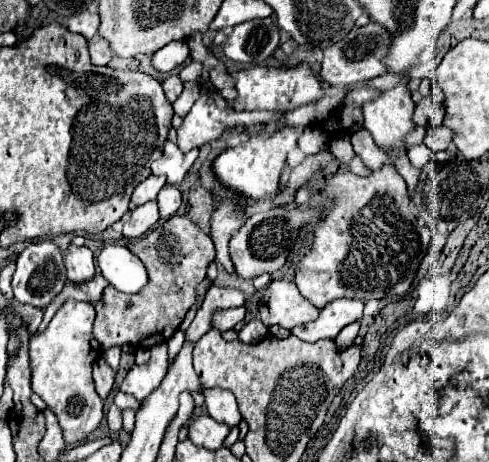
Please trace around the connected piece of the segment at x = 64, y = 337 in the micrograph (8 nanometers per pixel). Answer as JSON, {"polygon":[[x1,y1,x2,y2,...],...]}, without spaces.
{"polygon":[[67,300,55,312,53,320,43,332,29,336,29,368,33,392,57,416,65,442,77,442,89,436,103,418,103,400,95,392,91,366,101,356,101,344,95,340,91,328,95,310,87,302]]}

